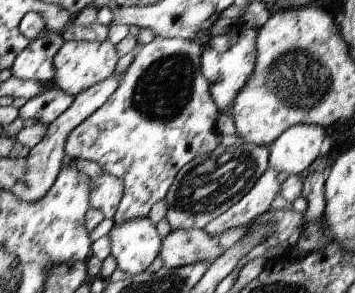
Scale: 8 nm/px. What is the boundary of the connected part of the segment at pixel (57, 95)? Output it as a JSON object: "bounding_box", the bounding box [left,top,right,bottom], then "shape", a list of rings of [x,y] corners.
{"bounding_box":[19,85,75,125],"shape":[[[47,85],[42,94],[27,100],[26,104],[19,108],[19,117],[22,120],[38,120],[49,125],[70,108],[74,98],[75,96],[70,96],[59,88]]]}

